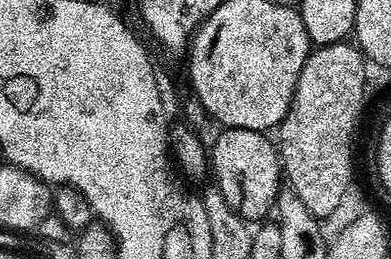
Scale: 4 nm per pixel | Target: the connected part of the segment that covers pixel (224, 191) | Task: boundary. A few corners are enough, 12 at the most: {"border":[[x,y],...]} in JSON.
{"border":[[221,130],[213,184],[247,223],[271,216],[284,184],[265,132]]}

